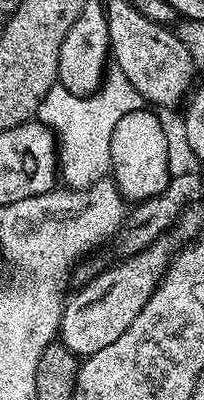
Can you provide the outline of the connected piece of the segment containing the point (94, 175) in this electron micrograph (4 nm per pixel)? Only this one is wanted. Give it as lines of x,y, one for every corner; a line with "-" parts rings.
118,70
108,71
103,83
91,96
78,96
60,86
51,88
49,94
45,94
37,119
40,124
47,125
55,134
61,180
66,187
87,188
104,179
111,172
110,143
113,139
114,127
123,115
142,109
144,104
143,96
133,86
133,82
129,82
129,78
125,78
125,74

